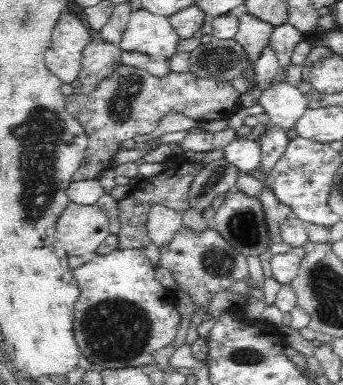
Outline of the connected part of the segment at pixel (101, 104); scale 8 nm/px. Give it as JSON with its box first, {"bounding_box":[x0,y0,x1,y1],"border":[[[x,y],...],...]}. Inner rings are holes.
{"bounding_box":[65,63,241,181],"border":[[[122,63],[111,75],[100,81],[89,94],[79,93],[65,96],[69,112],[87,132],[89,140],[79,169],[72,181],[99,179],[101,171],[109,167],[109,159],[115,155],[126,139],[146,138],[155,131],[165,115],[181,113],[199,123],[229,119],[241,107],[241,93],[231,82],[217,82],[213,78],[201,78],[193,72],[171,72],[157,78],[145,69],[137,69]]]}

